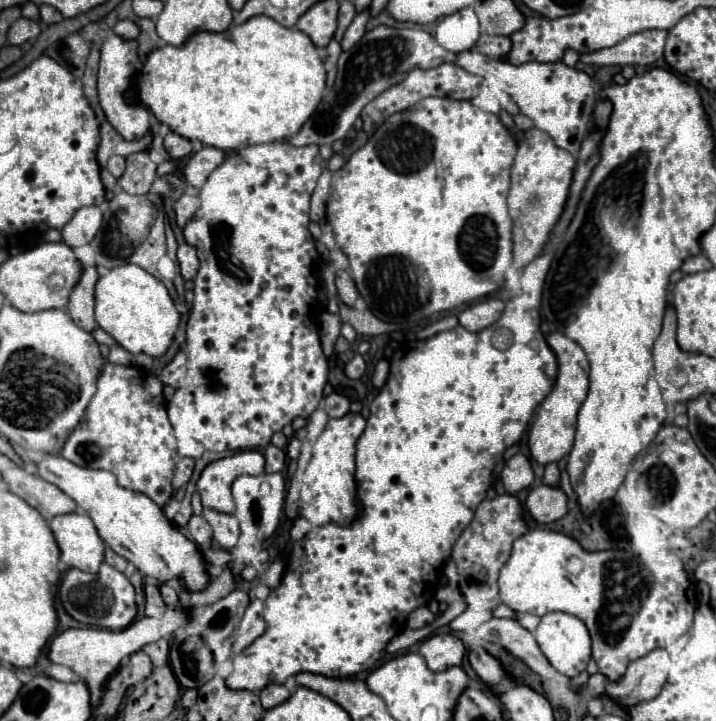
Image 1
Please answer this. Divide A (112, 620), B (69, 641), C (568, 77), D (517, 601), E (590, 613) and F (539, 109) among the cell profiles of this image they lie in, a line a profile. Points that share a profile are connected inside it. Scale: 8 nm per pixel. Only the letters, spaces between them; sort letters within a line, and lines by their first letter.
A
B
C F
D E

